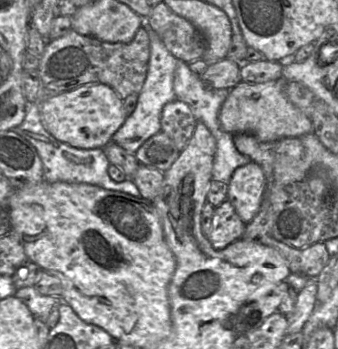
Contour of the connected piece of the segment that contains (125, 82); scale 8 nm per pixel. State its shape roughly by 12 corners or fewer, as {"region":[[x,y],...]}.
{"region":[[145,26],[128,43],[71,29],[39,58],[42,99],[92,83],[121,99],[146,79]]}

